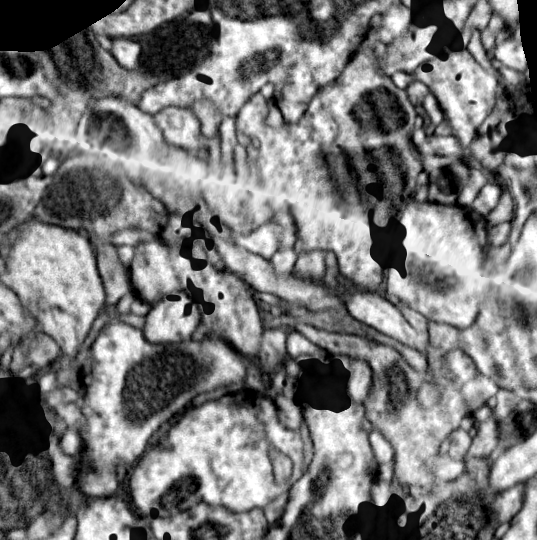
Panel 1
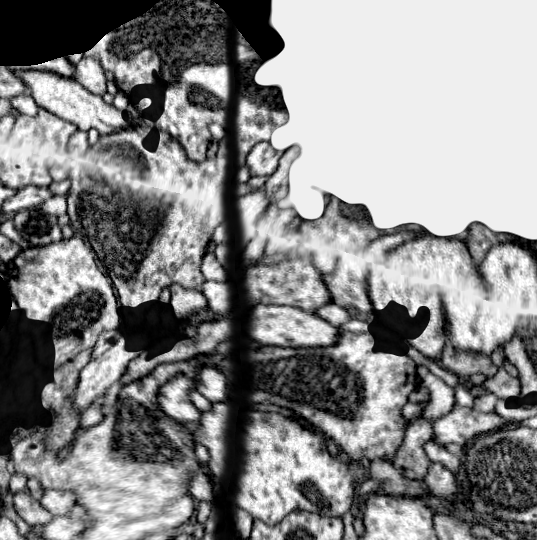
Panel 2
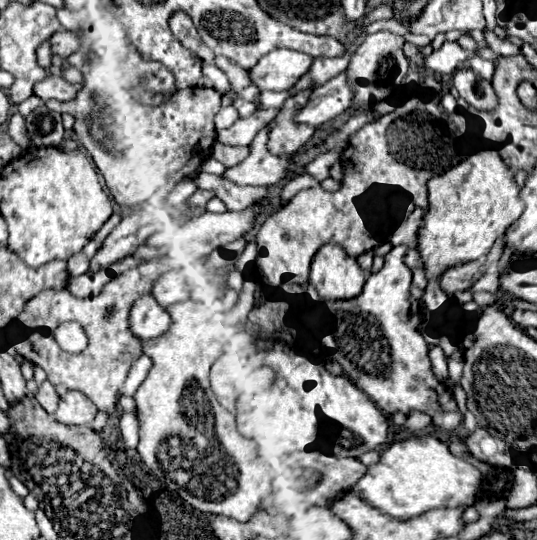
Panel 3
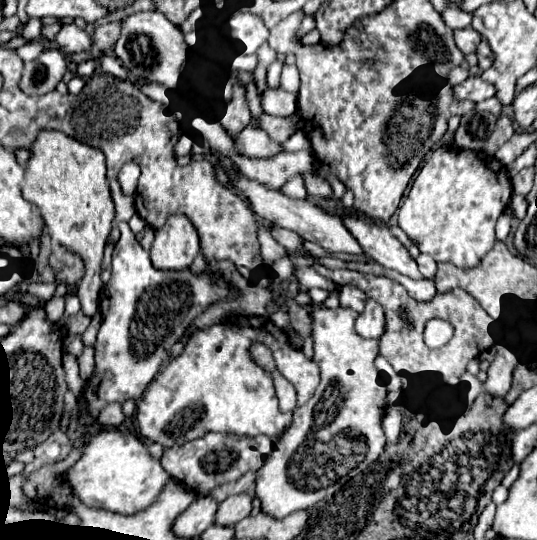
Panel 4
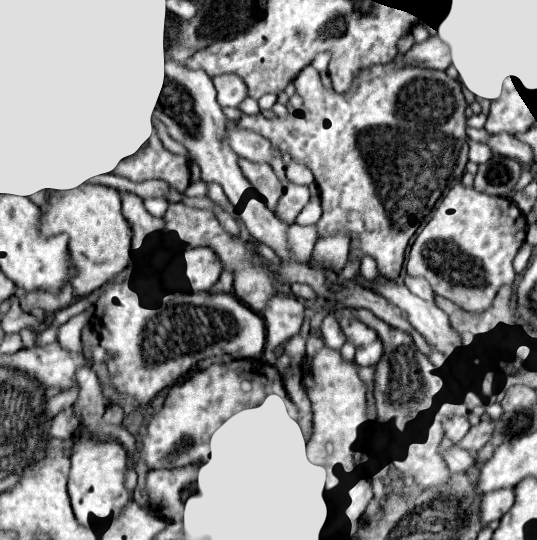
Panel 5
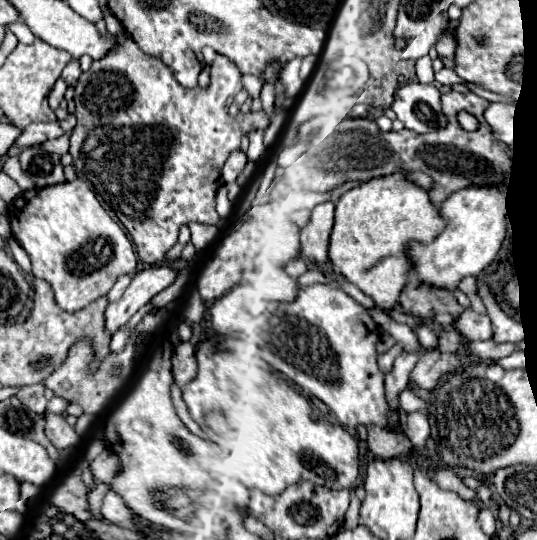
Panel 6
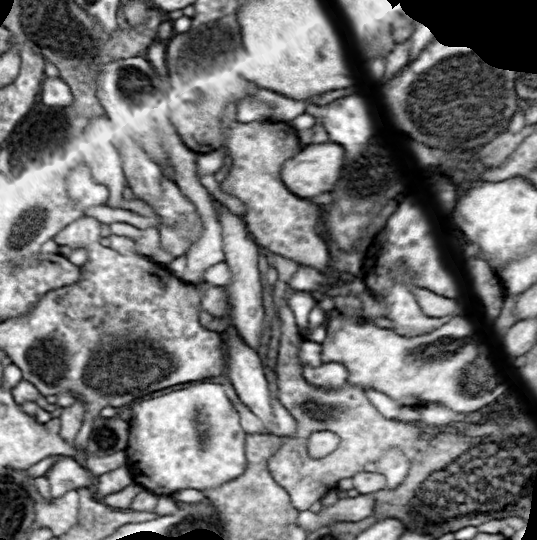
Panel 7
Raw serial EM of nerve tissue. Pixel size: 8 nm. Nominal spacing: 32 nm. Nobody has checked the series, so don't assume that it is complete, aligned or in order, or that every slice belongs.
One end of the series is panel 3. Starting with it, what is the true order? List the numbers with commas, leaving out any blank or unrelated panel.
3, 4, 7, 1, 6, 2, 5

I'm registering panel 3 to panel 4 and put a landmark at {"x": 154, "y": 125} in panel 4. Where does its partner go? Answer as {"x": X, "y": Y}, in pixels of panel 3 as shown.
{"x": 372, "y": 150}

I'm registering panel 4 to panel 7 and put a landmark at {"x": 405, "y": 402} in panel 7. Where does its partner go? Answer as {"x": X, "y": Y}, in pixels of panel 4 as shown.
{"x": 381, "y": 394}

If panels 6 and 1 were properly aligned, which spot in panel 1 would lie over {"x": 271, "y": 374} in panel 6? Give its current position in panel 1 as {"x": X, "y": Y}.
{"x": 192, "y": 410}

